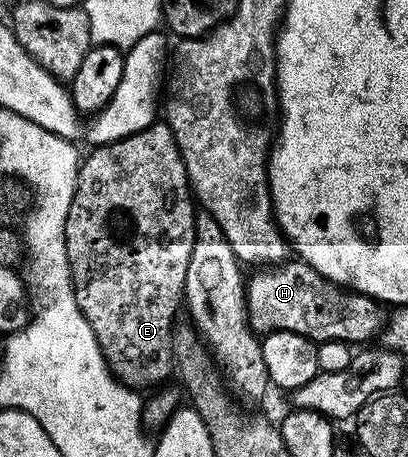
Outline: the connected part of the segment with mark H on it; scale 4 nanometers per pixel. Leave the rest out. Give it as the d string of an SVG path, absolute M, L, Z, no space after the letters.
M292 262L268 265L263 268L265 271L256 271L249 279L247 276L247 313L254 320L257 336L263 337L271 331L289 331L311 339L317 345L330 341L349 345L367 344L368 337L381 326L381 304L361 291L332 283L319 275L309 263Z

